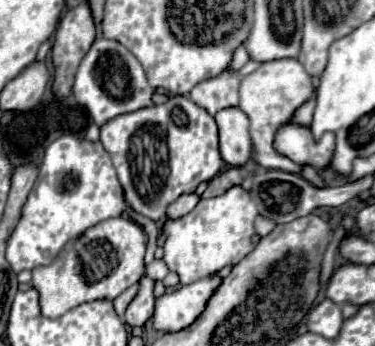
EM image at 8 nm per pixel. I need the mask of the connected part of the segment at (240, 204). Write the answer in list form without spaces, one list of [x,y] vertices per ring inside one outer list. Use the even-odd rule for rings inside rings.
[[[233,187],[213,199],[201,199],[197,207],[185,217],[165,221],[163,231],[167,235],[167,241],[163,247],[163,261],[171,271],[179,275],[181,285],[189,285],[227,265],[235,265],[253,251],[251,237],[255,235],[253,221],[257,215],[257,207],[253,205],[249,193],[241,187]]]

